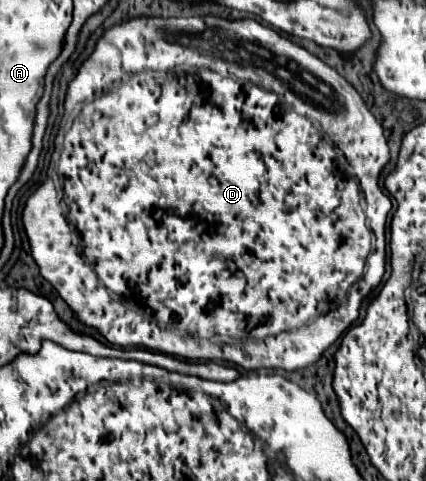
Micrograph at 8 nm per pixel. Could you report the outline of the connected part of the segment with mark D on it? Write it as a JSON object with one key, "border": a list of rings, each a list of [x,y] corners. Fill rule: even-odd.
{"border":[[[141,16],[141,18],[131,18],[131,20],[127,20],[127,22],[123,22],[123,24],[117,24],[117,26],[113,26],[113,28],[107,28],[107,30],[105,30],[105,32],[103,32],[103,34],[101,34],[101,38],[99,38],[99,40],[97,40],[97,44],[95,44],[95,50],[93,50],[93,52],[91,52],[91,56],[89,56],[89,58],[87,58],[87,60],[83,60],[83,64],[81,64],[81,66],[79,66],[79,70],[77,70],[77,74],[75,74],[75,78],[73,78],[73,80],[71,80],[71,82],[69,82],[69,84],[67,84],[67,96],[65,96],[65,106],[81,106],[81,108],[79,108],[79,114],[77,114],[77,118],[75,118],[75,120],[73,120],[73,124],[71,124],[71,128],[69,128],[69,130],[67,130],[67,132],[65,132],[65,140],[63,140],[63,150],[61,150],[61,158],[59,158],[59,166],[57,166],[57,172],[59,172],[59,176],[63,176],[63,180],[65,180],[65,188],[63,188],[63,192],[59,192],[59,190],[57,190],[57,188],[55,188],[55,184],[53,184],[53,180],[51,180],[51,178],[47,178],[47,180],[45,180],[45,182],[43,182],[43,184],[41,184],[41,186],[39,186],[39,188],[37,188],[37,190],[35,190],[35,192],[33,192],[33,194],[31,194],[31,196],[29,196],[29,198],[27,198],[27,202],[25,202],[25,208],[23,208],[23,226],[25,226],[25,234],[27,234],[27,238],[29,238],[29,246],[31,246],[31,256],[33,256],[33,260],[35,260],[35,262],[37,262],[37,266],[39,266],[39,272],[41,272],[41,276],[43,276],[43,278],[45,278],[45,280],[47,280],[47,282],[49,282],[49,284],[51,284],[51,286],[53,286],[53,288],[55,288],[55,290],[57,290],[57,292],[59,292],[59,296],[61,296],[61,298],[63,298],[63,300],[65,300],[65,302],[67,302],[67,306],[69,306],[69,308],[71,308],[71,310],[73,310],[73,312],[75,312],[75,316],[77,316],[77,320],[79,320],[79,322],[81,322],[81,324],[85,324],[85,326],[89,326],[89,328],[95,328],[95,330],[97,330],[97,332],[99,332],[99,334],[101,334],[101,336],[103,336],[103,338],[105,338],[105,340],[107,340],[107,342],[109,342],[109,344],[115,344],[115,346],[121,346],[121,348],[141,348],[141,346],[143,346],[143,348],[145,348],[145,350],[159,350],[159,352],[161,352],[161,354],[169,354],[169,356],[175,356],[175,358],[185,358],[185,360],[221,360],[221,362],[231,362],[231,364],[237,364],[237,366],[241,366],[241,368],[245,368],[245,370],[259,370],[259,368],[273,368],[273,370],[287,370],[287,372],[293,372],[293,370],[301,370],[301,368],[307,368],[307,366],[309,366],[309,364],[315,364],[315,362],[317,362],[317,360],[319,360],[319,358],[321,358],[321,356],[323,356],[323,352],[325,352],[325,350],[327,350],[327,348],[329,348],[329,346],[331,346],[331,344],[335,344],[335,342],[337,342],[337,338],[339,338],[339,336],[341,336],[341,334],[343,334],[343,332],[345,332],[345,330],[347,330],[347,328],[349,328],[349,326],[351,326],[351,324],[353,324],[353,322],[355,322],[355,320],[357,320],[357,318],[359,318],[359,308],[361,308],[361,302],[363,302],[363,298],[365,298],[365,296],[369,296],[369,292],[373,292],[373,290],[375,290],[375,288],[377,288],[377,286],[379,286],[379,284],[381,284],[381,280],[383,280],[383,274],[385,274],[385,222],[387,222],[387,214],[389,214],[389,210],[391,210],[391,200],[389,200],[389,198],[387,198],[387,196],[385,196],[385,194],[383,194],[383,190],[381,190],[381,188],[379,188],[379,176],[381,176],[381,172],[383,172],[383,168],[385,168],[385,166],[387,166],[387,164],[389,164],[389,158],[391,158],[391,156],[389,156],[389,146],[387,146],[387,138],[385,138],[385,134],[383,134],[383,126],[381,126],[381,124],[379,124],[379,122],[377,122],[377,120],[375,120],[375,116],[373,116],[373,114],[371,114],[371,112],[369,112],[369,108],[367,108],[367,106],[365,106],[365,102],[363,102],[363,98],[361,98],[361,96],[359,96],[359,92],[357,92],[357,90],[355,90],[355,88],[353,88],[353,86],[351,86],[351,84],[347,84],[347,80],[345,80],[345,78],[343,78],[343,76],[339,76],[339,74],[337,74],[337,72],[335,72],[335,70],[333,70],[333,68],[331,68],[331,66],[327,66],[327,64],[325,64],[325,62],[323,62],[323,60],[319,60],[319,58],[317,58],[317,56],[313,56],[313,54],[311,54],[311,52],[307,52],[307,50],[305,50],[305,48],[301,48],[301,46],[299,46],[299,44],[295,44],[295,42],[291,42],[291,40],[289,40],[289,38],[285,38],[285,36],[281,36],[281,34],[279,34],[279,32],[277,32],[277,30],[273,30],[273,28],[271,28],[271,26],[265,26],[265,24],[261,24],[261,22],[257,22],[257,20],[253,20],[253,18],[239,18],[239,20],[225,20],[225,18],[213,18],[213,20],[217,20],[217,26],[213,26],[213,28],[205,28],[205,30],[201,30],[201,32],[199,32],[199,34],[193,34],[193,32],[189,32],[189,30],[171,30],[171,28],[169,28],[169,24],[167,24],[167,22],[169,22],[169,18],[157,18],[157,16]],[[195,36],[199,36],[199,40],[197,40],[197,42],[187,42],[187,38],[195,38]],[[105,70],[109,70],[109,72],[111,72],[111,76],[105,76]],[[333,94],[335,94],[335,98],[337,98],[337,102],[335,102],[335,106],[333,106],[333,100],[331,100],[331,96],[333,96]],[[73,228],[75,228],[75,230],[77,230],[77,232],[79,232],[79,234],[81,234],[81,236],[85,236],[85,234],[87,234],[87,260],[85,260],[85,256],[83,256],[83,254],[81,254],[81,252],[79,252],[79,250],[77,250],[77,246],[75,246],[75,244],[73,244]],[[217,336],[221,336],[221,338],[231,338],[231,340],[227,340],[227,342],[215,342],[215,340],[213,340],[213,338],[217,338]]]}

